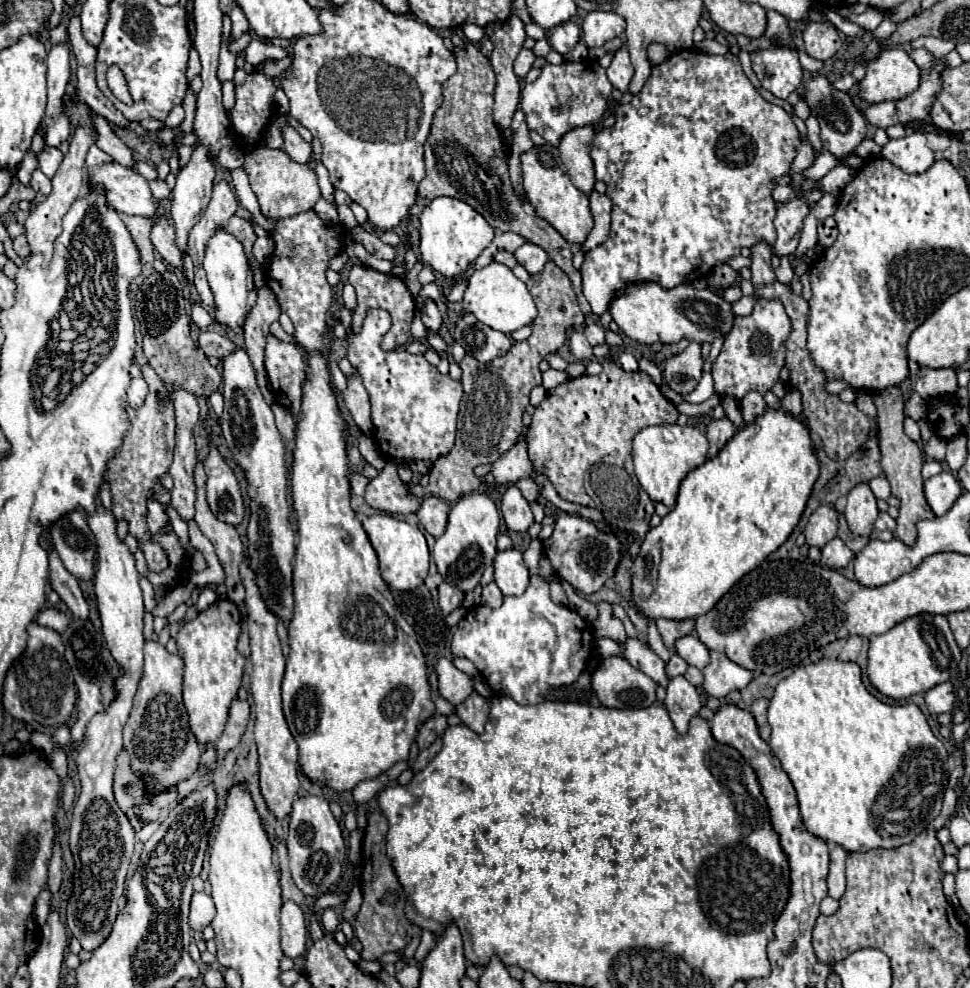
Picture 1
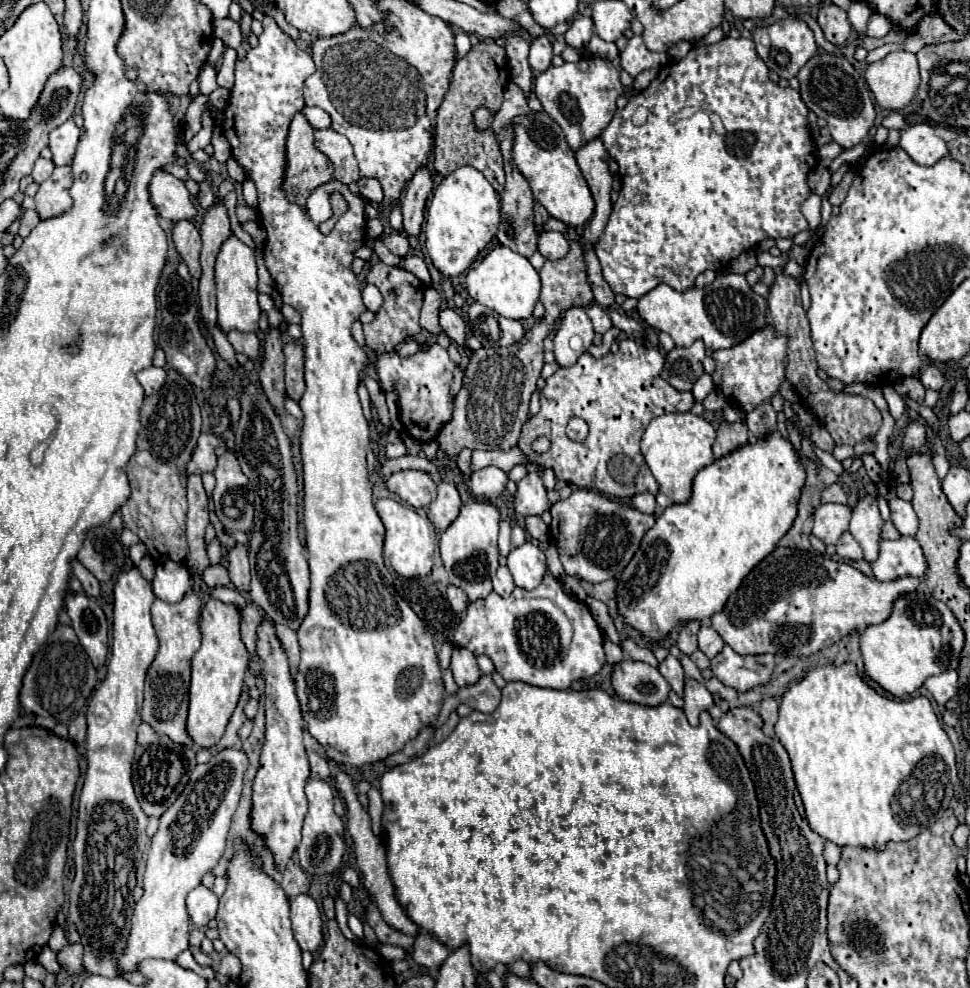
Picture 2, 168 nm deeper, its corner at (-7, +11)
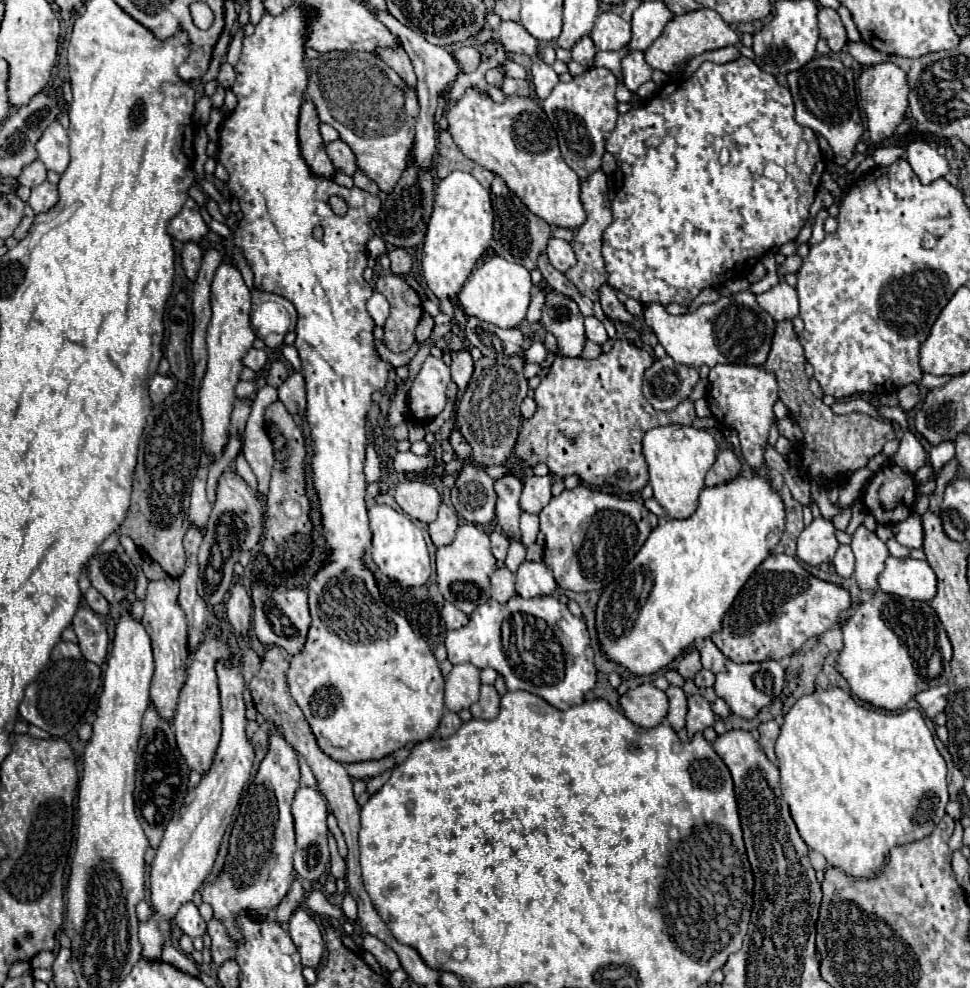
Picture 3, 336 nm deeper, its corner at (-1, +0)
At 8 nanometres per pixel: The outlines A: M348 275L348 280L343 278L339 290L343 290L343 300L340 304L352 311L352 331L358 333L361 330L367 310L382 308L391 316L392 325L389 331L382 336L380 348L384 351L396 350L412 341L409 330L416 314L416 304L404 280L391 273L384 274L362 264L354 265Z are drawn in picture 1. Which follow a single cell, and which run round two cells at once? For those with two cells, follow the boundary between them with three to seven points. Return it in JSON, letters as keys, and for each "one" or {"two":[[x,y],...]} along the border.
{"A":{"two":[[348,280],[354,289],[356,301],[355,307],[351,310]]}}

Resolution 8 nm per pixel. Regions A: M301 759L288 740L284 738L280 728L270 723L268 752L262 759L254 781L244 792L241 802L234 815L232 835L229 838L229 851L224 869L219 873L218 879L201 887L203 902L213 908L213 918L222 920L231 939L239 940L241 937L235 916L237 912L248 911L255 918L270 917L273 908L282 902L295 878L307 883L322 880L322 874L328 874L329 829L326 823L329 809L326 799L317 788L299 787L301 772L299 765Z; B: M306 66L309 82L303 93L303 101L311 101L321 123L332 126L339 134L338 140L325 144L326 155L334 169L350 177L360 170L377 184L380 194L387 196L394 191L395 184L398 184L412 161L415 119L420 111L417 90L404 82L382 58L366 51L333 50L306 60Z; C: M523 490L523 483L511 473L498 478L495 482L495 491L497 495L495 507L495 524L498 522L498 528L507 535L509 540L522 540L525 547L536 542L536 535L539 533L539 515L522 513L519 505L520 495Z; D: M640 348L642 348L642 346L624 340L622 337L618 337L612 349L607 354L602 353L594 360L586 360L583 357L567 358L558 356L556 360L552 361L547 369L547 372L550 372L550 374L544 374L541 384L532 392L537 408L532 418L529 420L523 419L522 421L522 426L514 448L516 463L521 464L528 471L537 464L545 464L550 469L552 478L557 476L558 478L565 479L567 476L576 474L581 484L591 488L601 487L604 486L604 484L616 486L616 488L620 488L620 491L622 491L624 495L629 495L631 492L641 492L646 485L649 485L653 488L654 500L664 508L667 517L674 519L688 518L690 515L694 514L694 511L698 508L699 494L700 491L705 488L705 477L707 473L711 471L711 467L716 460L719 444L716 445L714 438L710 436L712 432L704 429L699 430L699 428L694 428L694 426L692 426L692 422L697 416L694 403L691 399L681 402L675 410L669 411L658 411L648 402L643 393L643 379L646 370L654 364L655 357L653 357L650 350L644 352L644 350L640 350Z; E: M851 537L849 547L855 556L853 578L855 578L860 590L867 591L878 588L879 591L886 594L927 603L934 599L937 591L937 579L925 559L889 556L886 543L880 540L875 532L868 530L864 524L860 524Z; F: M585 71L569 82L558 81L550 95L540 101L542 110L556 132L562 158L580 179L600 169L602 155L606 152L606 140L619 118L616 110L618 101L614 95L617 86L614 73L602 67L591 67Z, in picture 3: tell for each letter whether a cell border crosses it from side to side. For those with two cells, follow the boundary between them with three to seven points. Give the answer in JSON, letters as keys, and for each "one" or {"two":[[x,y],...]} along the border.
{"A":{"two":[[299,787],[295,791],[291,804],[291,816],[294,821],[292,867],[296,877]]},"B":{"two":[[339,139],[351,150],[357,169]]},"C":{"two":[[523,513],[519,521],[521,539]]},"D":{"two":[[691,425],[658,425],[642,437],[641,454],[647,467],[649,484]]},"E":{"two":[[889,556],[884,561],[884,566],[876,578],[878,587]]},"F":"one"}

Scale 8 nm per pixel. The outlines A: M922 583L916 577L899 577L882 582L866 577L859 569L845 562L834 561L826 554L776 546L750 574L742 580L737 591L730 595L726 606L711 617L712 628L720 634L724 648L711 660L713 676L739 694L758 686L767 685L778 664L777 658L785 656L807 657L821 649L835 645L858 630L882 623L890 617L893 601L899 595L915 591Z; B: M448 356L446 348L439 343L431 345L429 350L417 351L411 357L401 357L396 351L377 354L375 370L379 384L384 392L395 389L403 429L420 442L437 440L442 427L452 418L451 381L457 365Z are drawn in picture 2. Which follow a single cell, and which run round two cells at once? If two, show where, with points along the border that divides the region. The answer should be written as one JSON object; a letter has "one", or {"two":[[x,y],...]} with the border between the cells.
{"A":{"two":[[725,644],[740,654],[769,652],[776,658]]},"B":"one"}

